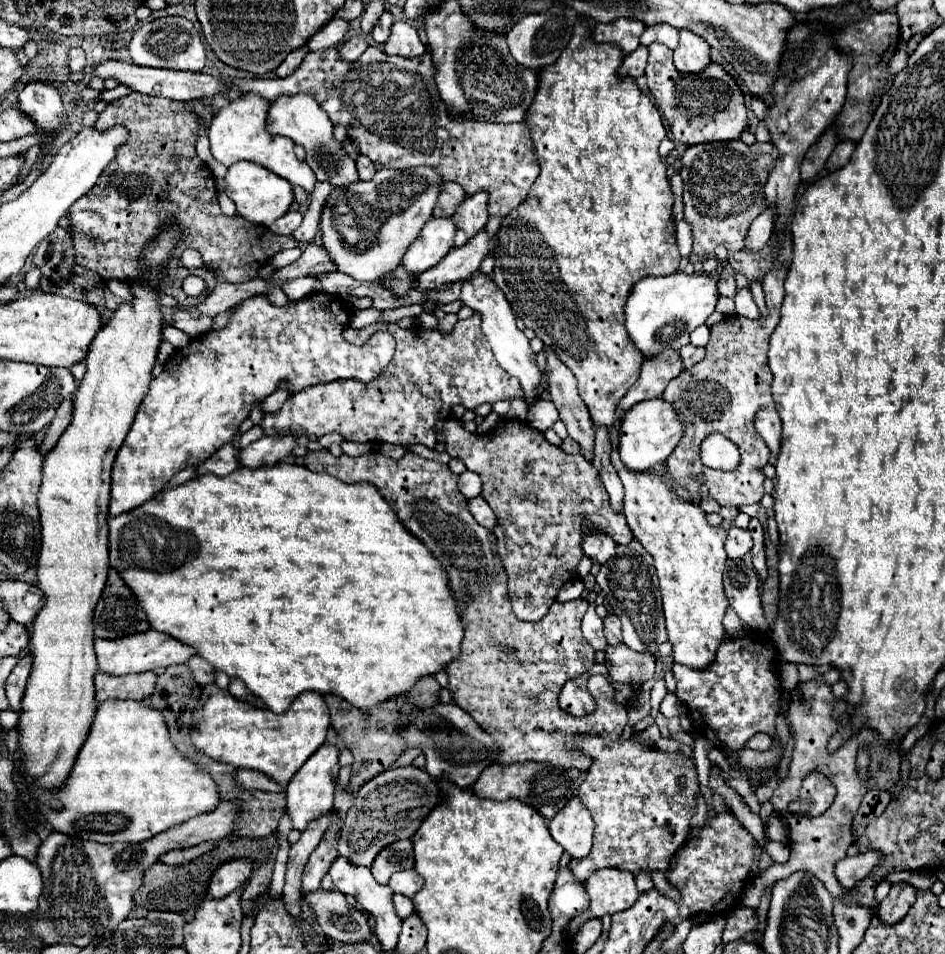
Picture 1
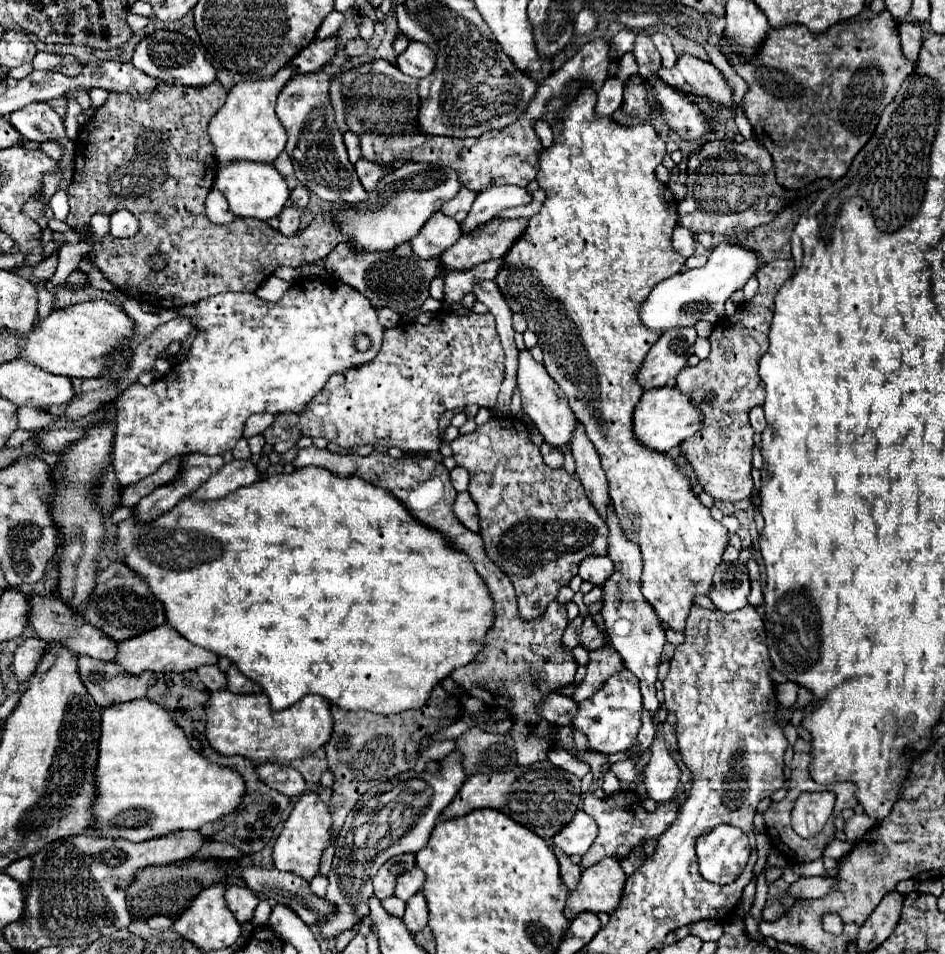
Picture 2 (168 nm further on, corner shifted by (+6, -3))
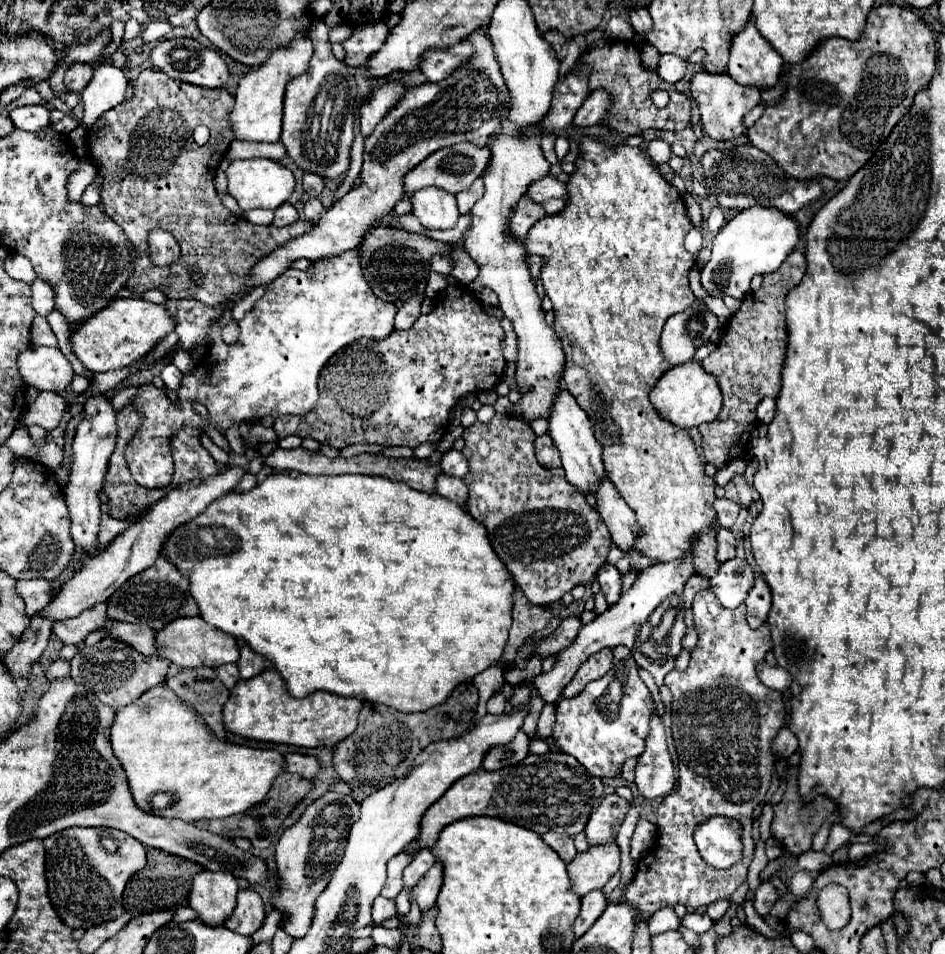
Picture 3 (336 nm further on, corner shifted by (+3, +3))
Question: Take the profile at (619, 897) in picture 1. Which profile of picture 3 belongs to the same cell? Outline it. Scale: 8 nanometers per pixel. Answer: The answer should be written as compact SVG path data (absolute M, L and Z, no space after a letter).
M618 844L590 846L586 852L578 852L568 864L568 874L572 878L574 890L584 896L596 888L604 888L606 882L620 868L620 848Z

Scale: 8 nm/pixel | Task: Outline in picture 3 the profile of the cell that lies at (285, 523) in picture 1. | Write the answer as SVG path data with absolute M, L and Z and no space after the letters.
M272 474L250 492L228 492L226 496L216 498L200 516L176 528L164 544L164 556L176 564L184 576L190 576L190 594L198 602L200 618L236 638L242 638L250 648L254 648L254 652L272 660L294 698L326 690L338 696L356 696L368 702L386 704L400 712L424 712L444 704L456 686L470 682L476 674L500 662L512 626L514 580L506 564L498 554L494 554L486 536L486 526L478 524L478 520L456 502L378 476L302 474L292 478L288 474Z

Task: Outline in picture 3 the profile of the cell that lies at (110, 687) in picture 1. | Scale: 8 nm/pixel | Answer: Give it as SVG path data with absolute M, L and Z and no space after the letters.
M104 638L94 646L84 646L72 660L72 680L82 684L88 692L92 692L102 704L108 704L112 708L122 708L126 704L132 704L142 696L146 690L162 684L166 680L170 662L160 656L142 656L128 644L122 644L122 640Z

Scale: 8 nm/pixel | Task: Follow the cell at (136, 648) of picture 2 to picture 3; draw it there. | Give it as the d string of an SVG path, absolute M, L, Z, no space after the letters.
M200 616L194 618L178 618L172 620L168 626L164 626L158 632L156 646L162 658L168 658L172 664L178 664L182 668L198 668L198 666L212 666L218 668L228 662L238 662L240 650L234 636L226 632L218 632L212 624L206 624Z

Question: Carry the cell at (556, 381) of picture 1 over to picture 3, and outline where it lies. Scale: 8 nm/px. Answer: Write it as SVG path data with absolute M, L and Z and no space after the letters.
M604 478L598 486L596 504L600 518L610 530L612 542L622 550L622 554L634 550L634 536L638 536L638 522L634 510L622 500L622 496L608 478Z

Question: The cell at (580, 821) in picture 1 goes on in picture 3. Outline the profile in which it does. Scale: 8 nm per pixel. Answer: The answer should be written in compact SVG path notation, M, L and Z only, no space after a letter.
M608 794L602 804L592 812L586 824L586 840L588 844L608 844L614 842L618 834L618 824L622 824L626 812L630 808L630 800L624 800L616 794Z

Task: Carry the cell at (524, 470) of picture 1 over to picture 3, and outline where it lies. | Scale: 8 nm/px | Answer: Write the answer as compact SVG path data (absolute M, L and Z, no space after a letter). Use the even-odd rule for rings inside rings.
M494 414L494 418L484 424L476 422L464 430L464 448L462 454L470 462L470 470L464 476L468 486L468 506L466 510L488 528L488 538L494 552L508 566L516 584L536 606L550 606L558 602L574 586L588 584L594 580L600 566L606 562L612 538L598 516L582 498L582 494L566 482L562 468L544 468L534 456L534 432L528 422L520 420L514 414ZM478 448L490 448L490 454L484 458Z

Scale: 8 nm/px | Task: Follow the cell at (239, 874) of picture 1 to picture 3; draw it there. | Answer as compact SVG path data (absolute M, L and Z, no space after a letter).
M250 888L240 890L238 904L230 914L230 920L226 920L226 928L244 936L252 936L264 924L264 918L266 912L264 912L262 898Z

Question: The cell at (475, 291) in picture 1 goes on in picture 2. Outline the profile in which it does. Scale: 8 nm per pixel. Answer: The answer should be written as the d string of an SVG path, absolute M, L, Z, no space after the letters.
M521 350L517 360L519 360L517 388L519 388L519 394L521 394L521 406L523 406L525 414L533 420L537 430L543 434L545 442L549 442L551 446L557 446L557 448L561 448L565 452L567 444L569 444L569 438L573 434L573 426L575 426L575 416L573 416L571 408L569 408L567 396L555 384L555 380L547 374L545 366L533 360L529 350Z

